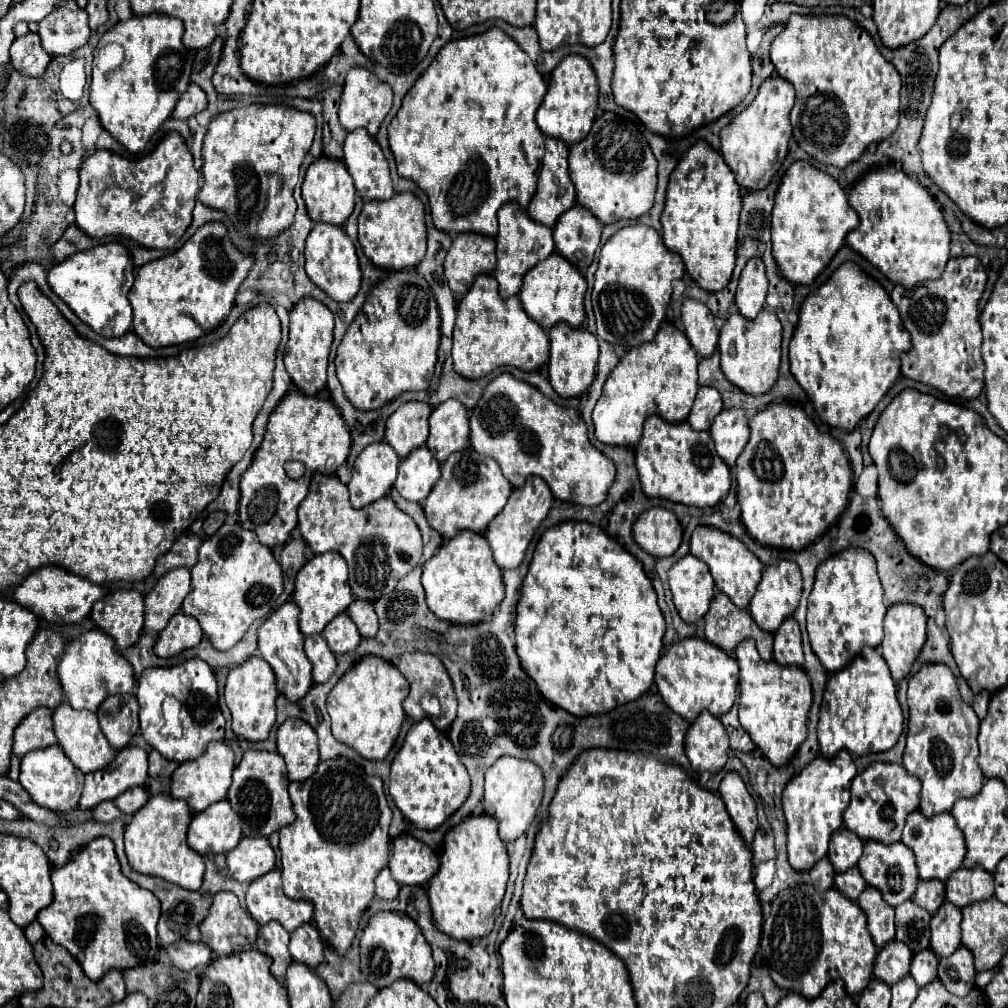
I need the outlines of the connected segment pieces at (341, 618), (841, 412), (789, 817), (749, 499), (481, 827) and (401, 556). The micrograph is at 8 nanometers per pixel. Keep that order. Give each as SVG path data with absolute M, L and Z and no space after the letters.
M343 612L339 616L335 616L323 630L323 638L327 640L331 652L335 654L345 654L357 648L357 644L361 642L361 634L357 632L357 626L353 624L353 620Z
M845 262L801 304L799 322L789 344L789 360L791 374L815 404L815 412L819 414L819 418L829 426L851 432L865 416L873 412L873 408L893 386L901 370L901 354L909 350L909 332L903 328L901 316L889 300L885 288L869 274L865 274L855 262Z
M841 750L833 758L819 756L811 760L783 792L783 812L787 822L787 856L795 870L811 870L811 866L827 854L831 834L843 826L843 812L849 806L849 788L857 768L849 752Z
M769 404L749 420L749 428L751 438L737 458L741 522L763 546L801 550L823 536L847 508L853 488L849 458L839 440L819 434L797 404Z
M479 814L455 824L443 842L441 868L429 880L427 896L437 928L457 940L487 936L501 912L501 900L509 878L509 856L505 842L499 840L497 820Z
M313 472L311 484L309 484L309 494L299 504L299 532L315 554L323 554L329 550L339 552L349 564L349 584L351 584L353 596L371 600L371 602L393 592L395 584L407 572L411 572L421 560L421 534L419 534L417 524L413 524L411 516L405 516L405 512L395 508L395 504L389 496L385 496L373 504L367 504L365 508L353 508L349 502L347 486L337 476L329 476L329 474Z

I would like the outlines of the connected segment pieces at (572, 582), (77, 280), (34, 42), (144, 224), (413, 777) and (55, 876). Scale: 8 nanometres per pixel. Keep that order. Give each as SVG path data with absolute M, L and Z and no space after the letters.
M561 522L561 524L545 530L545 534L541 536L541 540L535 546L535 552L533 552L533 558L529 564L529 572L523 580L521 598L517 602L515 642L517 642L517 656L521 660L523 670L533 678L533 682L537 684L541 694L551 704L565 708L573 716L589 716L589 714L605 714L621 704L637 700L653 684L655 664L657 664L657 660L661 656L661 648L663 648L663 634L665 634L665 618L657 606L657 594L653 590L653 584L651 584L643 564L633 554L629 554L617 540L613 540L611 536L601 532L601 528L587 524L587 522Z
M109 242L85 252L77 252L65 262L55 264L47 272L47 278L53 292L57 292L57 296L65 300L65 304L69 304L69 308L97 334L105 338L119 338L131 330L133 310L127 294L133 288L135 266L123 244Z
M29 32L23 38L17 38L11 48L11 62L13 68L25 76L43 76L47 70L51 56L43 50L41 40L37 34Z
M169 132L151 154L135 162L111 150L95 150L83 160L79 168L79 176L81 176L81 184L73 206L75 224L81 232L85 232L91 238L127 236L147 248L173 248L191 224L191 216L199 192L199 176L193 166L193 156L185 140L177 132Z
M429 718L411 726L403 746L395 754L391 762L389 794L403 816L423 830L441 826L469 796L469 774L461 764L459 754L447 734L439 732Z
M109 838L91 840L65 866L51 872L51 882L53 902L39 912L37 920L53 942L77 958L91 980L99 980L111 968L125 970L155 960L159 952L157 898L123 876Z

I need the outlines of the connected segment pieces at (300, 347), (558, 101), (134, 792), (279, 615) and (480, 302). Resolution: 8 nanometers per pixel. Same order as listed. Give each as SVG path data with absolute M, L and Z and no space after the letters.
M309 296L305 300L299 300L291 310L289 342L287 342L283 360L291 380L307 396L315 396L327 384L327 360L329 360L331 344L333 344L333 326L335 322L333 322L331 310L319 300L313 300Z
M579 54L565 56L551 72L549 90L537 110L537 126L545 136L559 138L565 144L575 144L589 134L589 128L597 112L597 78L593 66Z
M131 788L129 792L123 792L121 796L117 796L117 800L113 800L117 804L117 808L121 812L125 812L125 816L135 814L147 800L147 790L145 788Z
M285 602L281 608L277 608L267 622L261 624L257 630L259 634L259 656L269 662L269 666L275 672L277 678L277 690L285 694L291 702L297 702L307 694L307 690L313 684L311 678L311 662L303 652L303 634L299 630L299 608L295 602Z
M481 274L475 278L469 292L463 296L463 300L457 306L457 322L453 330L453 366L455 372L463 378L481 378L493 372L499 366L515 366L521 370L535 370L549 360L549 338L543 332L543 328L533 322L527 312L521 308L521 302L517 296L511 296L503 300L499 296L499 284L491 274Z

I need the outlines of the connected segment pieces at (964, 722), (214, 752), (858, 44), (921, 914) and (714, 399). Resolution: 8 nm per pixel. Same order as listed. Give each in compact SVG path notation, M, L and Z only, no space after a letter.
M923 664L909 680L909 724L903 766L923 784L919 810L925 816L949 812L959 798L975 796L983 786L983 772L977 764L979 718L957 688L957 680L945 664Z
M209 742L203 756L195 760L187 760L181 764L171 778L171 796L185 800L193 814L209 808L215 802L225 800L229 784L231 784L231 772L235 768L235 756L233 750L225 742Z
M791 14L783 32L771 42L771 62L797 92L791 110L793 136L815 160L845 168L869 144L895 132L901 78L881 56L871 34L849 18Z
M907 900L895 908L895 928L897 940L903 942L911 952L921 952L929 948L929 920L931 914Z
M701 386L699 394L695 398L695 404L689 412L687 422L691 424L693 430L709 430L713 418L723 410L723 400L721 394L715 388Z

